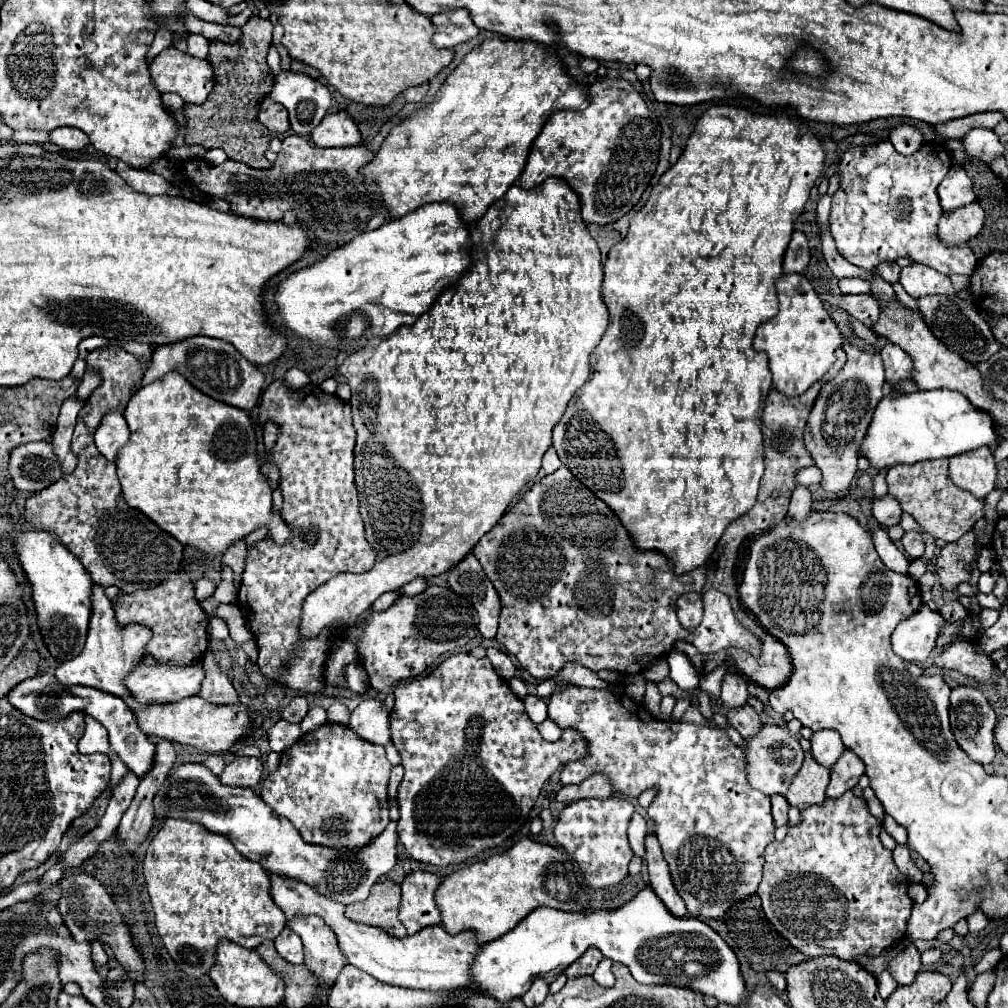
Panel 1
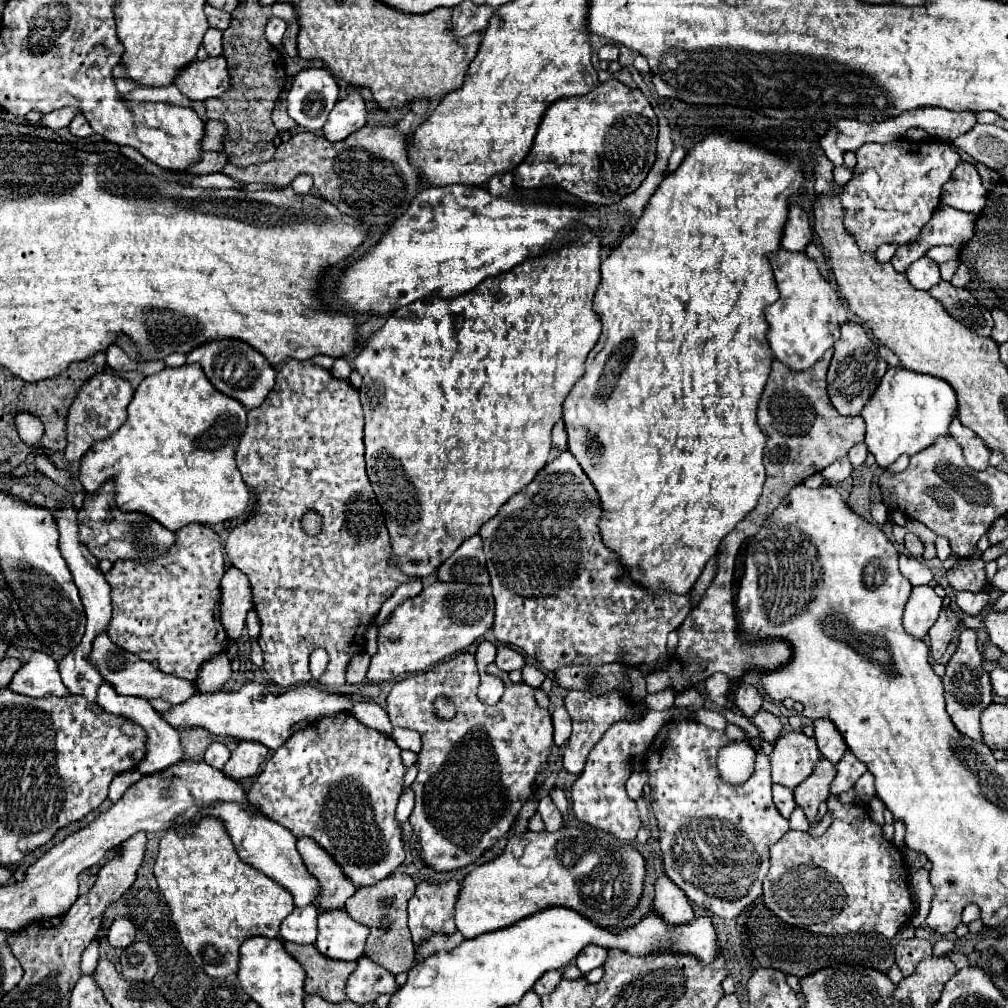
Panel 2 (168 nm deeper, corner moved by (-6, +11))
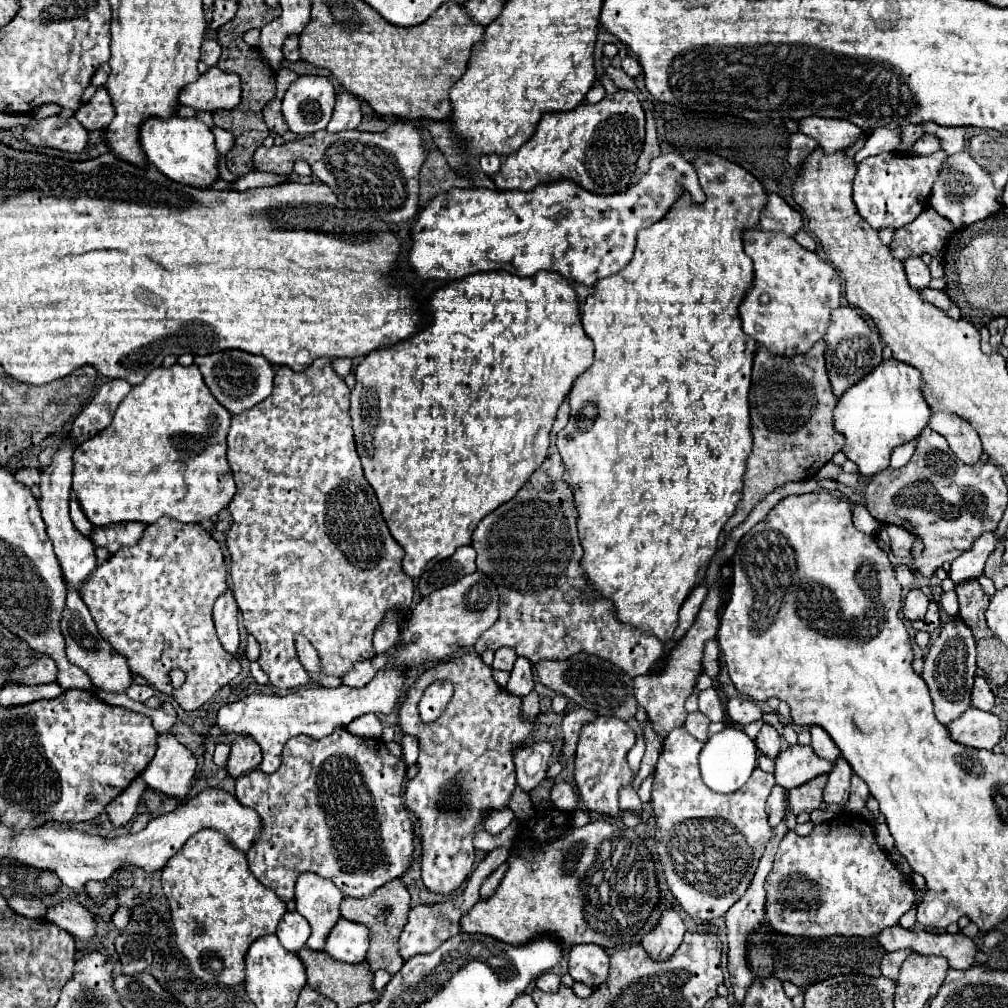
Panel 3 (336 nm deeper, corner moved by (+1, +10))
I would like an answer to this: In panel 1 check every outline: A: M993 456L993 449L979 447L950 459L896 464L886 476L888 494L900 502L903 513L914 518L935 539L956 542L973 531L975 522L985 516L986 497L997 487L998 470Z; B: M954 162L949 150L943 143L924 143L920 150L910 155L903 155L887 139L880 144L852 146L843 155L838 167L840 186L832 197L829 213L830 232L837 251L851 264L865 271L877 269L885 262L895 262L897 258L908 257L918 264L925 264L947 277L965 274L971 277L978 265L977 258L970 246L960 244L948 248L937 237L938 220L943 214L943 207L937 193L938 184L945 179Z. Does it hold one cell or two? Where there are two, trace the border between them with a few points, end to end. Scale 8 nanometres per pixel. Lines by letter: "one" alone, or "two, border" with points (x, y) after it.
A: two, border (948, 459), (948, 477), (958, 487), (966, 489), (979, 498), (985, 499)
B: one

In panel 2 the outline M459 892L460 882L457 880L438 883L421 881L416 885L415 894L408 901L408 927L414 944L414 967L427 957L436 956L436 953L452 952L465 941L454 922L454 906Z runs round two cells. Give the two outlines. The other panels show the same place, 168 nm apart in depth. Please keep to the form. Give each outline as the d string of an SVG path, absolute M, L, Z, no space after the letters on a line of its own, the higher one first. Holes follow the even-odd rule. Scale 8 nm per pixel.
M457 880L429 883L421 881L408 901L408 927L414 946L432 933L456 931L455 903L460 892Z
M456 930L451 934L432 933L414 946L414 967L421 964L427 957L436 956L439 952L452 952L465 941L464 935Z

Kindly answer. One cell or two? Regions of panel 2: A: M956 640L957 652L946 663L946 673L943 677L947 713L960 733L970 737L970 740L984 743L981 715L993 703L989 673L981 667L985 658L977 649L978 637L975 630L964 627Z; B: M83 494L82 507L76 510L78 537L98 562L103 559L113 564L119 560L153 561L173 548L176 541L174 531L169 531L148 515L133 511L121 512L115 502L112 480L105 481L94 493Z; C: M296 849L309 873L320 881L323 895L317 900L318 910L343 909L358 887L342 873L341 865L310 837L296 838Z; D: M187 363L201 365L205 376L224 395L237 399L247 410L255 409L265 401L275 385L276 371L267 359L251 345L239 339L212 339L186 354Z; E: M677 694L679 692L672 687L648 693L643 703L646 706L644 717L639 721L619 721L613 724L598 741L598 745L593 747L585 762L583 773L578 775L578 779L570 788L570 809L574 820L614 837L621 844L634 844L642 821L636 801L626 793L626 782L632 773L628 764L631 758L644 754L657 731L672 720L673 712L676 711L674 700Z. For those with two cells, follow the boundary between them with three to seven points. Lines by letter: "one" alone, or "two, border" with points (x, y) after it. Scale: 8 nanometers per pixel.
A: one
B: one
C: one
D: one
E: two, border (673, 706), (669, 705), (664, 709), (649, 708), (646, 710)

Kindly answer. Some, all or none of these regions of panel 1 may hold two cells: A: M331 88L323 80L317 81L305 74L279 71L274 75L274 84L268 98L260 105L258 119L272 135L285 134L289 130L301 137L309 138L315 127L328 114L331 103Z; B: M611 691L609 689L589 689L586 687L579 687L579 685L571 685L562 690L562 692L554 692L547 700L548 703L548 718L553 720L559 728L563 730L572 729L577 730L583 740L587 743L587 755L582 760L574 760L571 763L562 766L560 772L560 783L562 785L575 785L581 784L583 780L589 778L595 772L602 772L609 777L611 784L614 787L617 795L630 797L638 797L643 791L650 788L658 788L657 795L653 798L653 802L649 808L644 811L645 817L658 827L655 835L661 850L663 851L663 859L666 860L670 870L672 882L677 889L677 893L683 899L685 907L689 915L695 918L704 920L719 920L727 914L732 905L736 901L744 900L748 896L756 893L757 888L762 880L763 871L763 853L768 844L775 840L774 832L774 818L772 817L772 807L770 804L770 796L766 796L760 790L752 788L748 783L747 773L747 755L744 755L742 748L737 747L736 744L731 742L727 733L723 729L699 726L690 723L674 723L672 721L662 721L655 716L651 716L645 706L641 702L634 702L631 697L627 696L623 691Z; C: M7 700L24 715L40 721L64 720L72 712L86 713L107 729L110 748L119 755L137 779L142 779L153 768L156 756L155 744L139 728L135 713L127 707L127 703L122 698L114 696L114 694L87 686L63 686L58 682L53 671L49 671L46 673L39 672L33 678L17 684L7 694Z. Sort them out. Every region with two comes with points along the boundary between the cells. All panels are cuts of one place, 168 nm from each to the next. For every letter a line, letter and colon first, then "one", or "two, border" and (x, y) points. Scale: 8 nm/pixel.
A: two, border (268, 98), (270, 97), (280, 103), (287, 110), (291, 129)
B: one
C: one

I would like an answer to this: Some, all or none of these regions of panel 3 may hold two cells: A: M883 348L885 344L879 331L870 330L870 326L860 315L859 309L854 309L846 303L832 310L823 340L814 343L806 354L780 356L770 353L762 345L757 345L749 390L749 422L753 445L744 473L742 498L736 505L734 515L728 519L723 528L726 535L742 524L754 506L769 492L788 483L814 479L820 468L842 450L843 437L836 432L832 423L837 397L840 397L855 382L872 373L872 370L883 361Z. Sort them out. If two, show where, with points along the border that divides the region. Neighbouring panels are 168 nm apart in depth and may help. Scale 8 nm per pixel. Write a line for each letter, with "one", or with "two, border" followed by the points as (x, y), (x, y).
A: two, border (823, 340), (825, 370), (831, 390), (836, 397)

